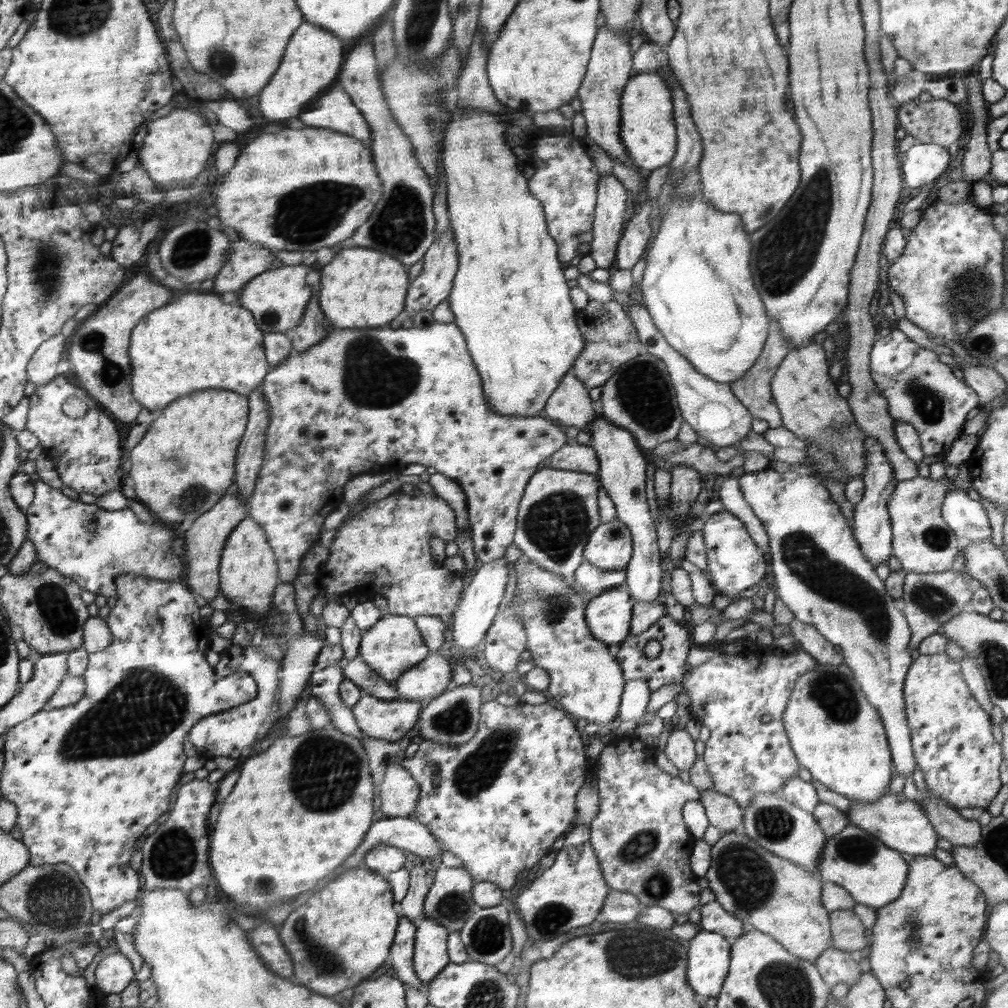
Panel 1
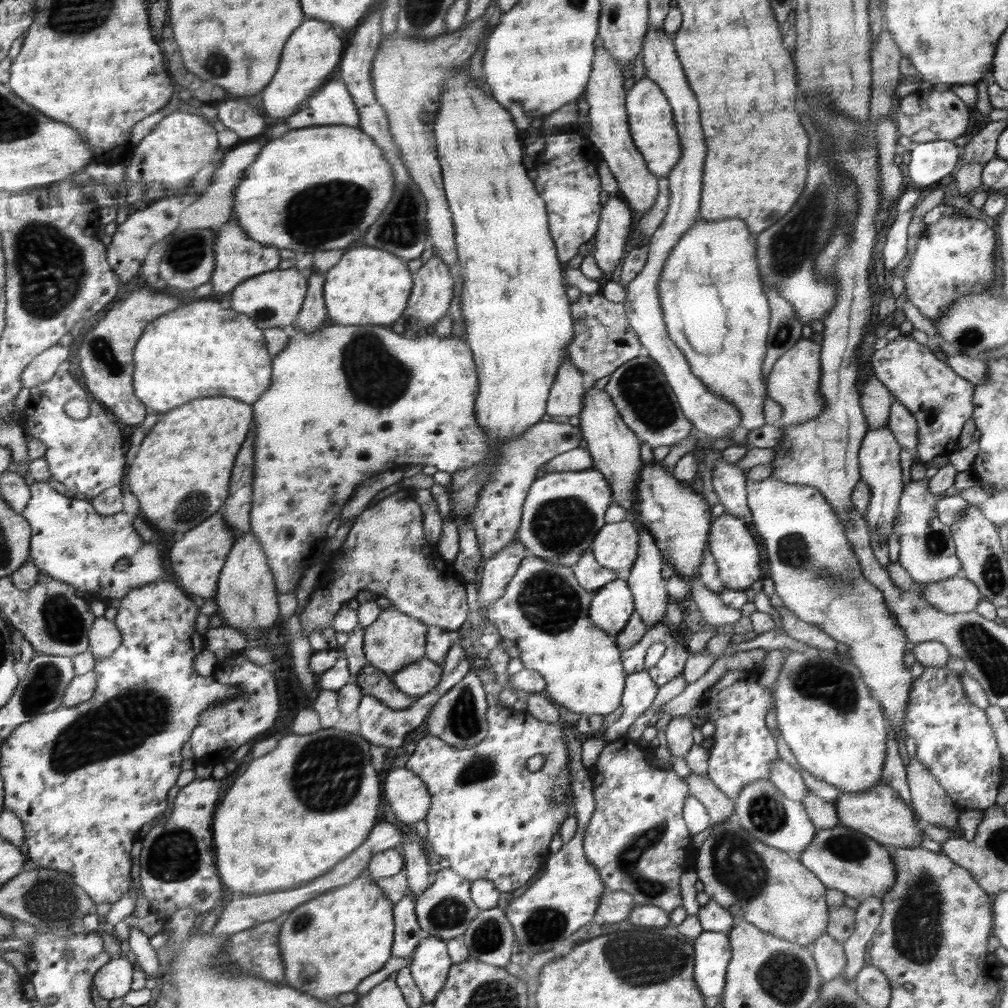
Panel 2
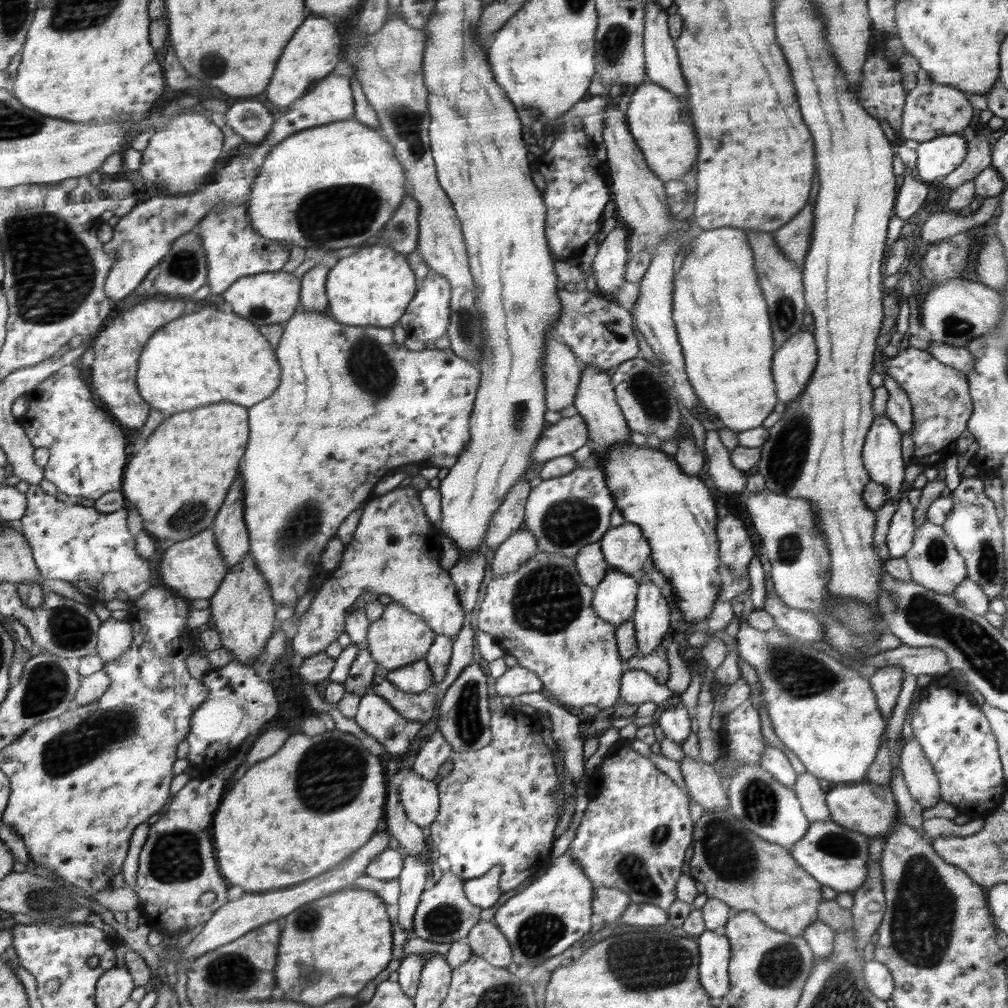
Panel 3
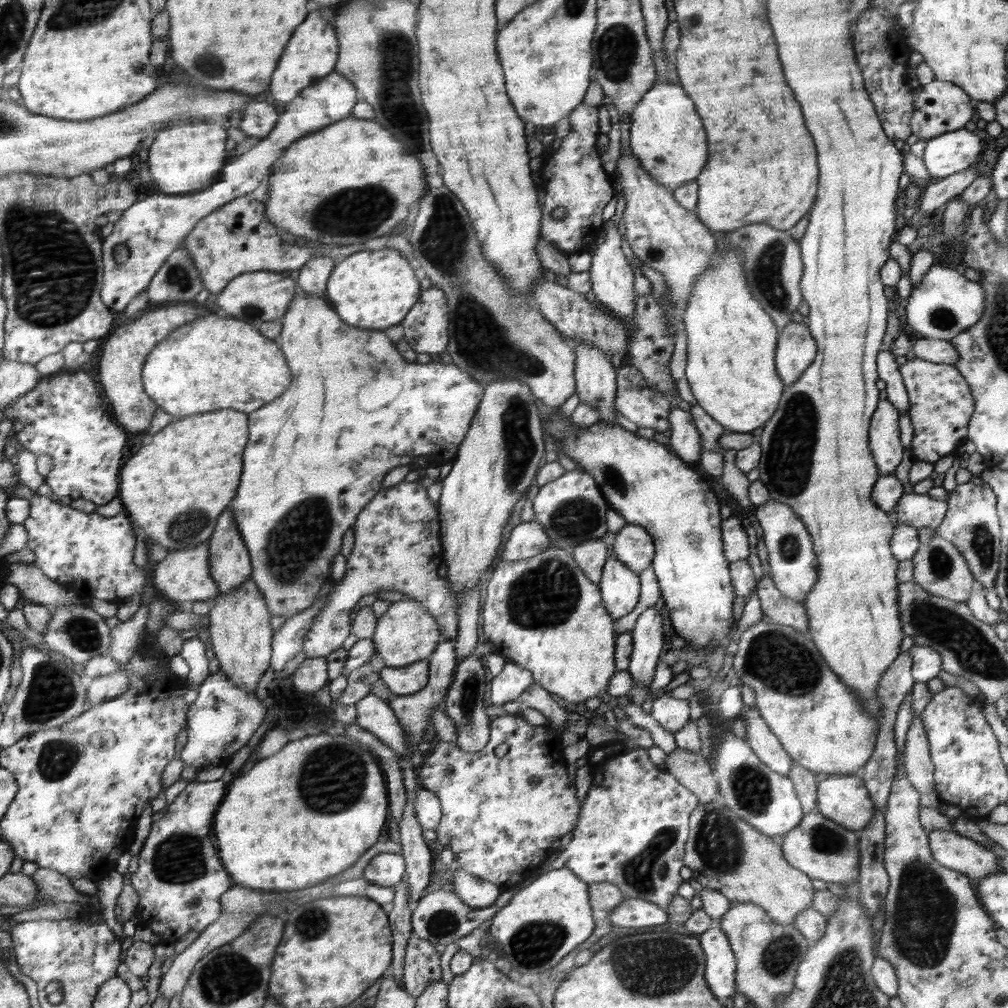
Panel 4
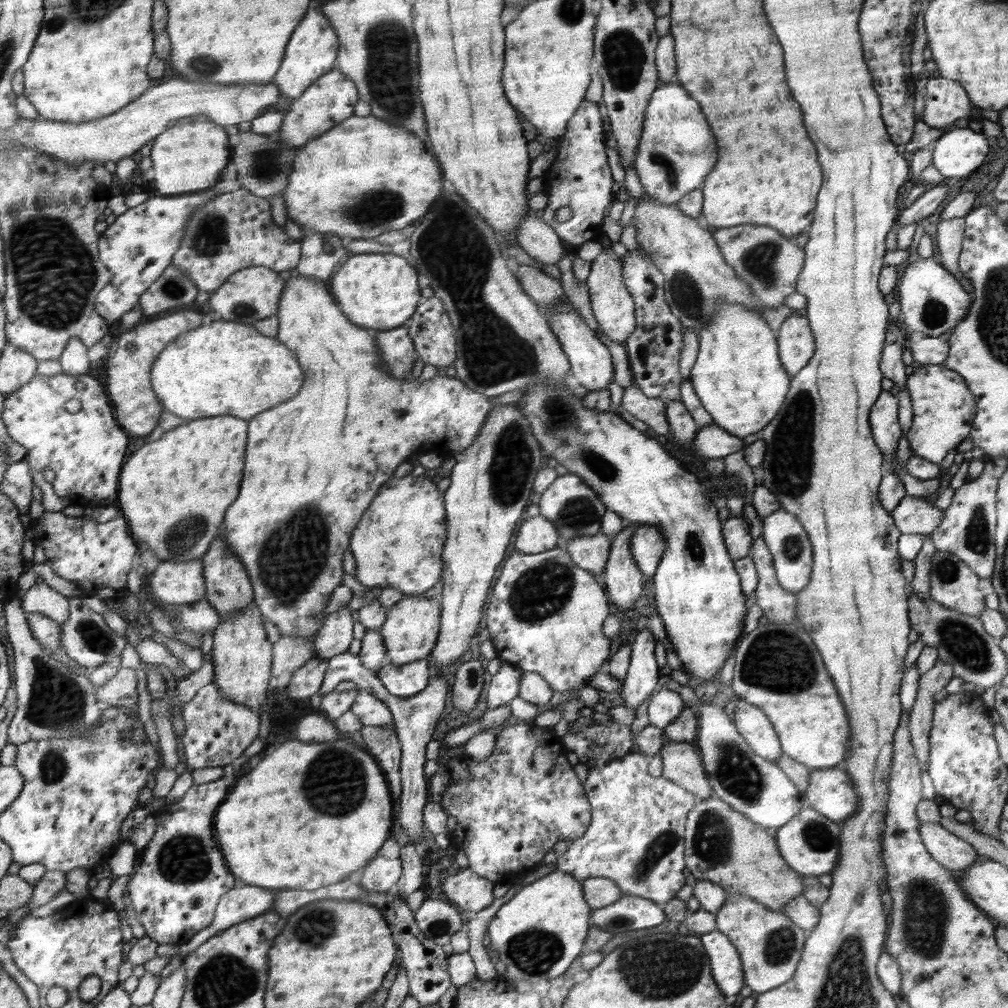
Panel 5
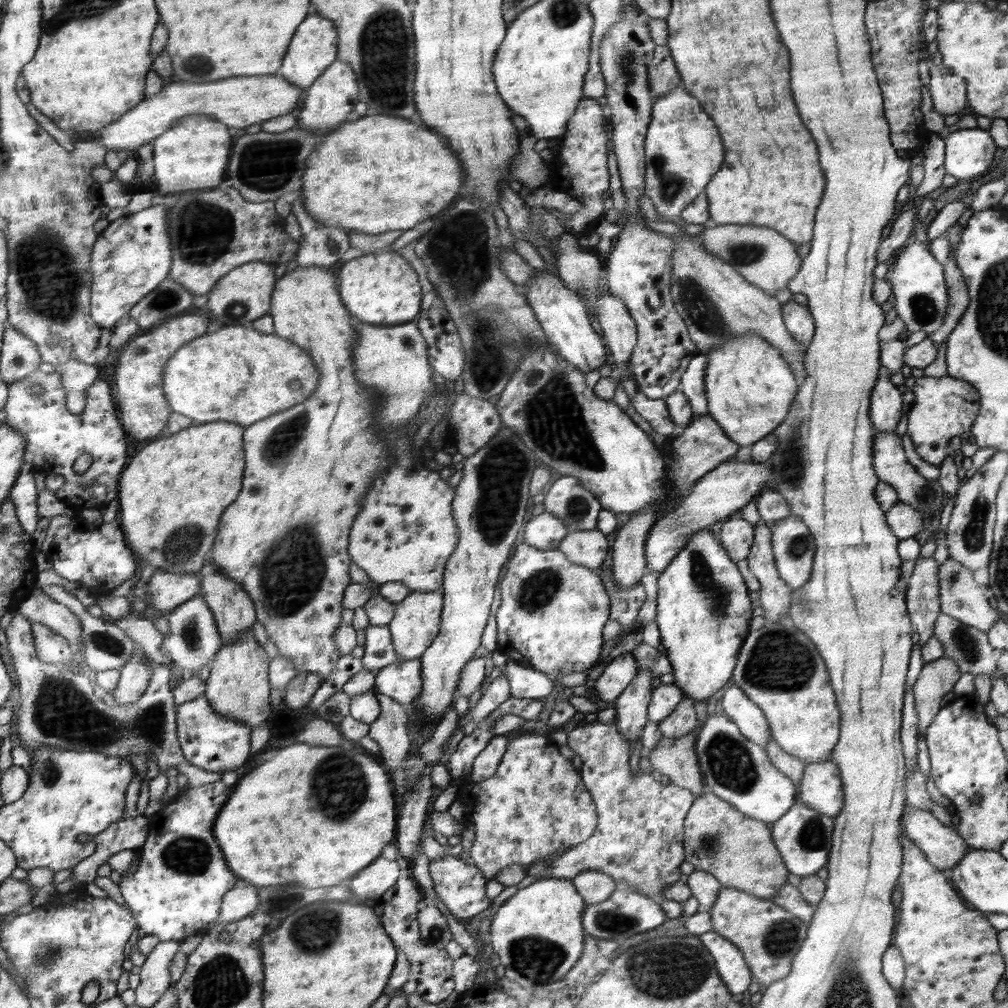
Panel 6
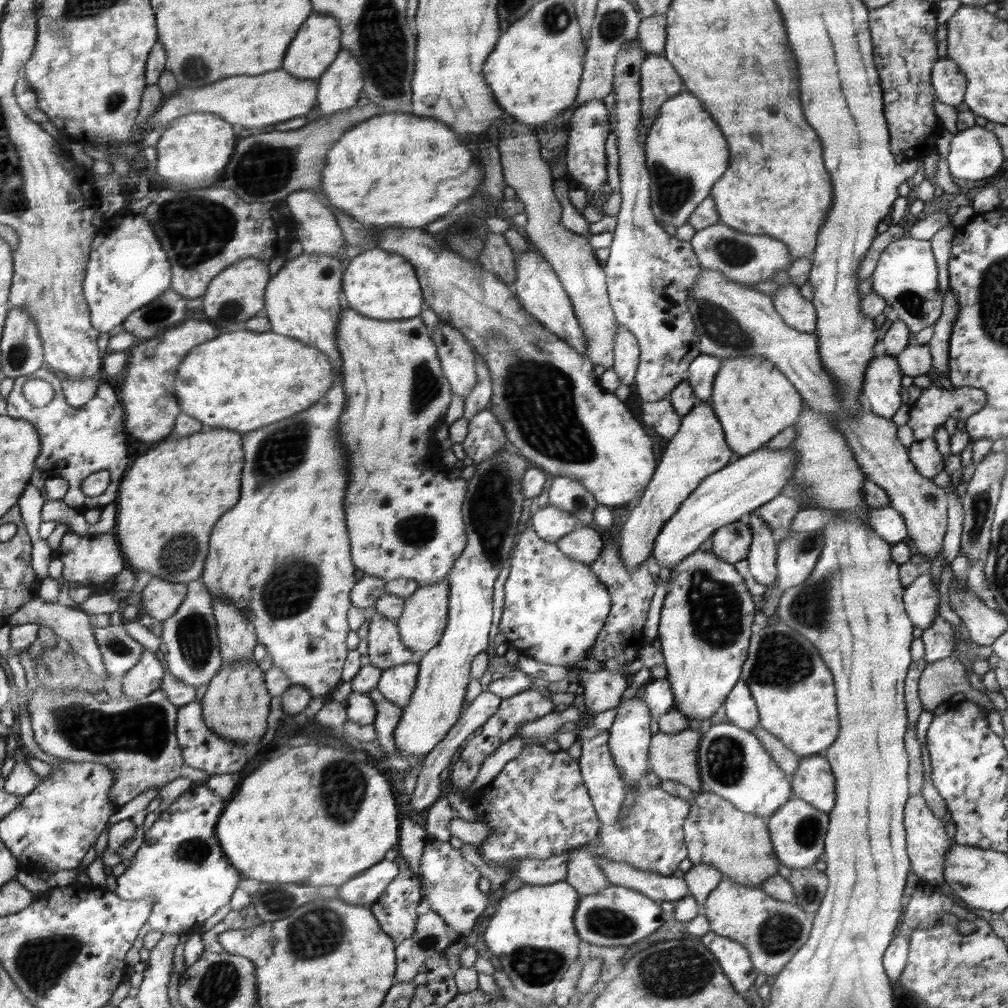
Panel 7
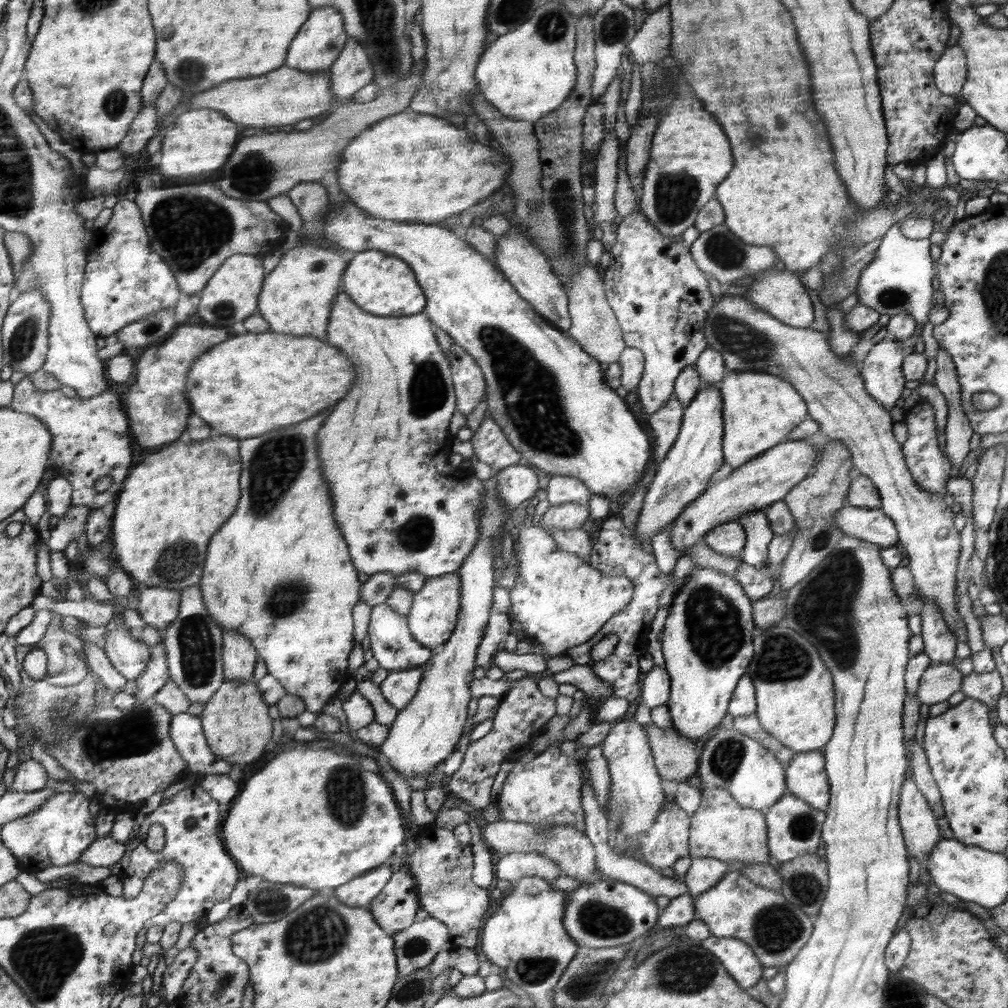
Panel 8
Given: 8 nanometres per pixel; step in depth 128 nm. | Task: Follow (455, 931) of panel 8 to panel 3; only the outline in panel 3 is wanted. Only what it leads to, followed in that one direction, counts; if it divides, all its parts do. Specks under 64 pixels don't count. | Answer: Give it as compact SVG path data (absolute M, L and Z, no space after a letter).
M494 866L485 876L465 880L466 898L481 909L494 906L500 898L501 888L498 888L498 881L501 874L502 868Z

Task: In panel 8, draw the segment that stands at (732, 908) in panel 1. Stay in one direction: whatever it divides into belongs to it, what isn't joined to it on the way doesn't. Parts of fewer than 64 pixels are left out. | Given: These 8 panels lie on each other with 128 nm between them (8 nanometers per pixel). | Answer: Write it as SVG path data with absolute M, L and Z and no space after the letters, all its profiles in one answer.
M722 788L703 789L701 794L701 803L694 811L690 825L691 858L718 858L730 869L734 862L740 862L740 866L768 863L768 821L764 811L742 806L728 790Z

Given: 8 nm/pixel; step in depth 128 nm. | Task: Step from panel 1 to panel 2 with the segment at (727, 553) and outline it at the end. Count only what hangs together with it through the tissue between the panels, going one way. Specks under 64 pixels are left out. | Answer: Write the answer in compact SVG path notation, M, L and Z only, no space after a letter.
M727 514L715 518L712 526L709 526L708 551L715 559L718 578L726 588L744 591L750 584L754 584L762 570L760 570L760 550L754 540L754 536L746 530L744 522L738 517Z

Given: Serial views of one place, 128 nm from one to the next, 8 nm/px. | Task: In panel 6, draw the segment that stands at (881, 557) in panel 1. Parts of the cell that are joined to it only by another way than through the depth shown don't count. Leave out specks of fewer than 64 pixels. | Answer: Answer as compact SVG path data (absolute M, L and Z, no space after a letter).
M888 370L882 372L870 398L870 418L879 432L892 432L902 418L902 394L890 380Z

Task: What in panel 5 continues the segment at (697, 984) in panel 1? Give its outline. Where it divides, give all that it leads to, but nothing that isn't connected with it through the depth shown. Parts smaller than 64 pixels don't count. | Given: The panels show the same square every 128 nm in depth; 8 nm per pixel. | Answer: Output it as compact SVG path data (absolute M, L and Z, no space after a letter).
M714 929L699 937L709 955L714 978L718 978L718 988L727 998L734 1000L745 986L739 952L730 942L728 935L722 934L722 931Z

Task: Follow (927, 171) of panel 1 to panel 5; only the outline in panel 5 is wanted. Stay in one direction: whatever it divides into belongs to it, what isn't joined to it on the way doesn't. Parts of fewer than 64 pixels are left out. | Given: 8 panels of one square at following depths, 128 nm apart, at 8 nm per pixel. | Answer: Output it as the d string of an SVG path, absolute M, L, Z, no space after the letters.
M956 127L945 132L932 143L929 149L932 152L931 165L948 181L952 181L952 176L968 176L972 170L976 170L984 162L986 152L988 152L988 142L982 133L976 134L970 127Z

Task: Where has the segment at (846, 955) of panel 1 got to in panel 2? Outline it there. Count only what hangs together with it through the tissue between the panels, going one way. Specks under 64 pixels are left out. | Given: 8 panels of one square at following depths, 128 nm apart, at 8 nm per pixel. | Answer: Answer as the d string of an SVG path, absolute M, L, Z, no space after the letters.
M828 932L812 942L810 950L817 963L817 970L820 972L824 982L833 980L845 970L847 956L845 955L843 944L834 940Z

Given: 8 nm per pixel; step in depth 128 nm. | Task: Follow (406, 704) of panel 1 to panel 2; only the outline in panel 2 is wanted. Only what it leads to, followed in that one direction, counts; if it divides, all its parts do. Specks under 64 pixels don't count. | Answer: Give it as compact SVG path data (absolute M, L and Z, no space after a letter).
M462 643L454 644L450 647L448 654L445 656L441 682L438 682L436 689L430 690L430 693L418 697L412 705L404 709L394 709L386 704L380 706L380 699L372 695L363 696L356 712L360 722L361 736L366 738L372 744L387 746L388 748L398 748L400 742L406 738L408 732L412 732L414 728L418 728L426 714L430 714L430 709L437 704L438 699L444 696L453 686L456 686L474 667L474 662L466 657L466 652L462 647Z

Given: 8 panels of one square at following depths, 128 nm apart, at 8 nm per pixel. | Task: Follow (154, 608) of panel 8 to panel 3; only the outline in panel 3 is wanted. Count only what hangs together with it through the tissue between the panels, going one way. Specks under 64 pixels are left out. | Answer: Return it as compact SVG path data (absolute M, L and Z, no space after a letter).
M214 526L184 542L176 542L166 552L161 564L164 584L187 600L211 599L222 588L229 573L229 562L218 543Z

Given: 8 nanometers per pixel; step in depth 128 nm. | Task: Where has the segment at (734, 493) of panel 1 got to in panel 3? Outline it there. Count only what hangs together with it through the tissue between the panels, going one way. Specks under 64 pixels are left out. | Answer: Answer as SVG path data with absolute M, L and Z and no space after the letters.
M706 430L705 453L708 456L708 474L718 491L745 495L747 477L736 468L730 458L730 451L722 444L719 432Z

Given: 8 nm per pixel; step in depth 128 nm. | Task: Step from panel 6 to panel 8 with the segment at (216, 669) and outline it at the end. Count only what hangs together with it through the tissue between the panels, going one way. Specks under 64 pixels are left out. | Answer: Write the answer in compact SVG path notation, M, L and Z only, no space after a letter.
M253 678L250 681L224 681L222 688L205 705L202 720L212 750L240 766L262 758L262 746L268 744L272 734L268 703L262 699L262 692Z

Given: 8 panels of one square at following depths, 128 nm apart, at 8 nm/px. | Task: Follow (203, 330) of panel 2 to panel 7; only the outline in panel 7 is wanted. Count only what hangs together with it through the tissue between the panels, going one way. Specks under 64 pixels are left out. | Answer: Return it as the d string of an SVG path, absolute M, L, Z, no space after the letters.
M239 327L226 332L230 334L222 334L216 340L194 348L186 357L186 361L180 365L176 377L178 400L184 415L202 421L209 429L222 427L239 430L244 434L254 431L274 420L292 417L310 408L314 402L326 396L334 385L334 377L337 375L334 374L330 360L314 346L306 346L298 339L274 331L261 333Z

